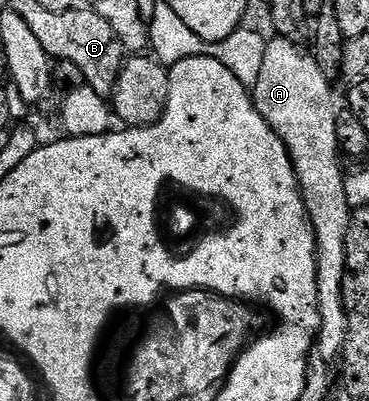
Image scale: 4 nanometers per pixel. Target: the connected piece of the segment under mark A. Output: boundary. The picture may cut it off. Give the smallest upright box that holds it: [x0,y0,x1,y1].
[253,37,353,361]

